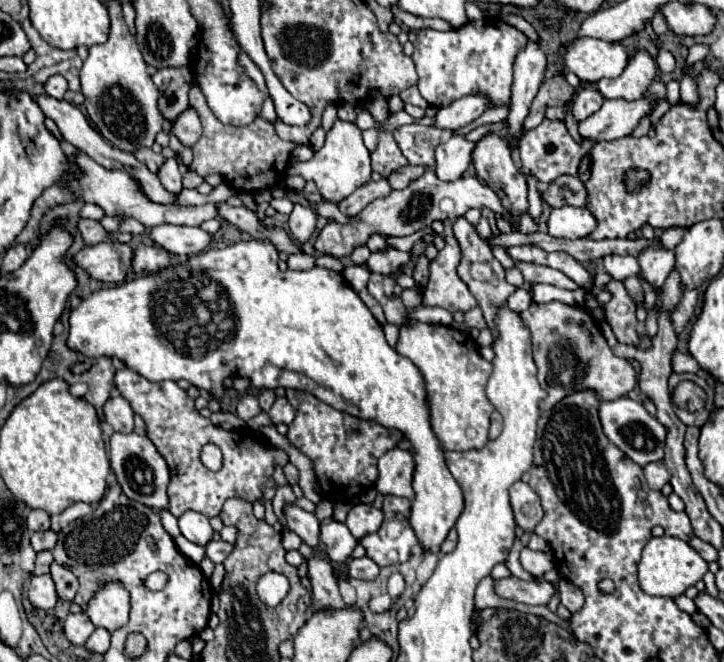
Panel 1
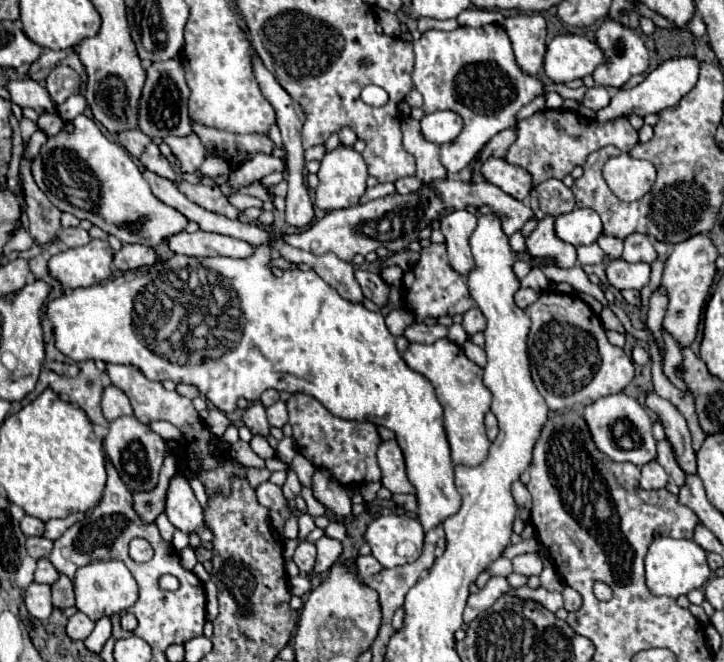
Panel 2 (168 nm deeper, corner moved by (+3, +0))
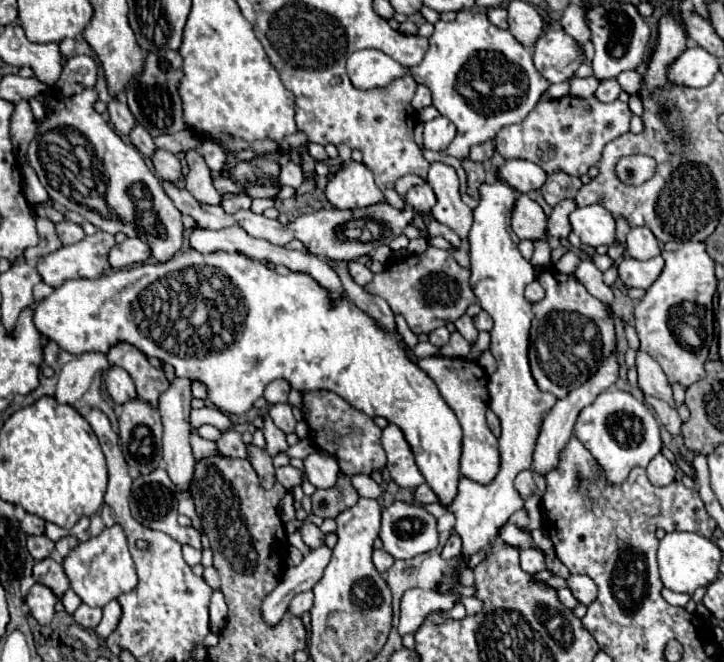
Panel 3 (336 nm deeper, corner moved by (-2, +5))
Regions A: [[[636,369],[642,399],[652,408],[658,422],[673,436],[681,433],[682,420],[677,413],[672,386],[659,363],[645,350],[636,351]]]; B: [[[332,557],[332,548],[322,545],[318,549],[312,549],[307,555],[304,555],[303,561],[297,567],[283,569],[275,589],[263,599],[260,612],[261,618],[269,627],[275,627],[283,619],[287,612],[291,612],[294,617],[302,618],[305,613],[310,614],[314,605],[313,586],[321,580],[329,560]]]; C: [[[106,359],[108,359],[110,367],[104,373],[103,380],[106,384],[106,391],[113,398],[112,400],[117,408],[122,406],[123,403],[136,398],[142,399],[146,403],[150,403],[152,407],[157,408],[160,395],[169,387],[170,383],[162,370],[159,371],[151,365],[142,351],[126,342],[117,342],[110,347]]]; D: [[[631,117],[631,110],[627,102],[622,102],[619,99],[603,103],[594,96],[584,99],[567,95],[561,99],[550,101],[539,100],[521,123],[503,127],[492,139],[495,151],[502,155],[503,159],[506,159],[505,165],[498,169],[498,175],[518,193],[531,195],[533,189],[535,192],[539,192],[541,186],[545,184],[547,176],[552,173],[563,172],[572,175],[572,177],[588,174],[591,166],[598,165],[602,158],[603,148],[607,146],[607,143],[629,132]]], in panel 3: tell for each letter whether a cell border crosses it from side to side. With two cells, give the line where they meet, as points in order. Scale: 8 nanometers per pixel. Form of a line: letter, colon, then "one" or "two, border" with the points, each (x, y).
A: two, border (643, 396), (658, 397), (675, 408)
B: two, border (311, 590), (300, 592), (290, 602), (288, 611)
C: two, border (110, 365), (116, 364), (128, 374), (133, 381), (136, 397)
D: two, border (506, 160), (508, 158), (530, 160), (538, 164), (548, 174)

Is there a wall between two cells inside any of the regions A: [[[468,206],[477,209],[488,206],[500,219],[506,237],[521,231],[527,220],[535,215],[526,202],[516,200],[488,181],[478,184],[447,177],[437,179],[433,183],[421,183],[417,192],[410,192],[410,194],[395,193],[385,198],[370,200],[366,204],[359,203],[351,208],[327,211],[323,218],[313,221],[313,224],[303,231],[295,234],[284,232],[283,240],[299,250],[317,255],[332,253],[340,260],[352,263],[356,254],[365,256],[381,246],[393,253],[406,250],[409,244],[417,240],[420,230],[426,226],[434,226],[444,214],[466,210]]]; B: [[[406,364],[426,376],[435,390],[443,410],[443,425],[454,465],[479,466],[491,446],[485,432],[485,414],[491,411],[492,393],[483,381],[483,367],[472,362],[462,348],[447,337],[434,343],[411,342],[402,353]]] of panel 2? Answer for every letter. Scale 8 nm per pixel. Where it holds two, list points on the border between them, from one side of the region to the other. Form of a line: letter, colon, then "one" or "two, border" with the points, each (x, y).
A: one
B: one

